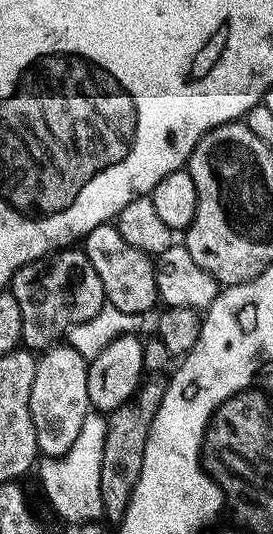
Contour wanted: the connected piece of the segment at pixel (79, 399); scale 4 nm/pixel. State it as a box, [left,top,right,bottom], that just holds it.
[29,341,89,456]

